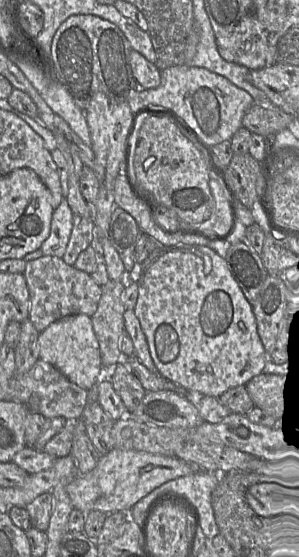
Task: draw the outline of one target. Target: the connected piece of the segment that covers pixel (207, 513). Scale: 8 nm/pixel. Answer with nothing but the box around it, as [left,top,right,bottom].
[132,471,221,540]

